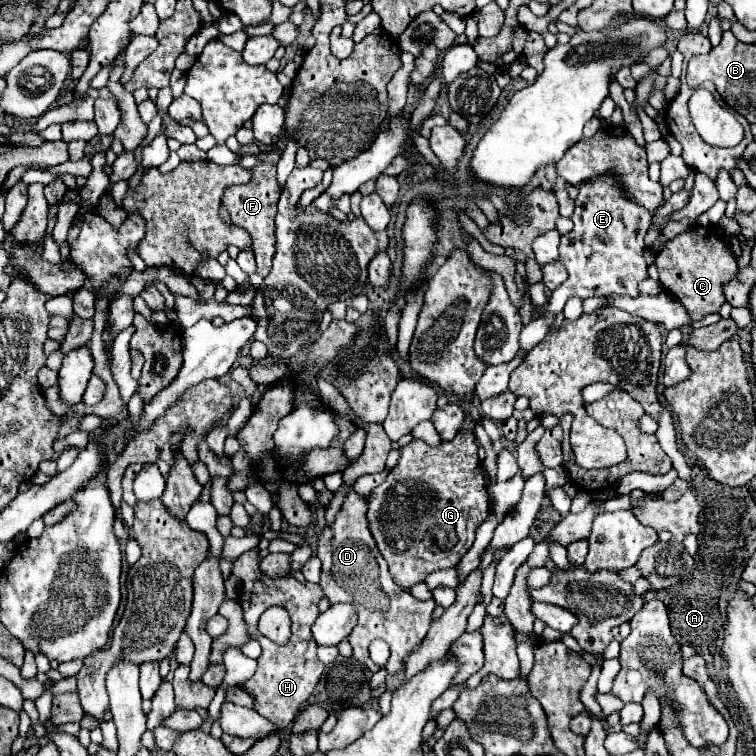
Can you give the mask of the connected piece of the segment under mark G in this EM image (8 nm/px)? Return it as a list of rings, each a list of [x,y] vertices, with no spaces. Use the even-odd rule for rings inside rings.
[[[461,429],[453,441],[443,441],[443,445],[437,449],[429,447],[425,441],[415,439],[407,447],[401,447],[399,463],[387,475],[383,485],[375,487],[373,493],[369,495],[367,499],[369,529],[381,555],[389,563],[393,581],[399,587],[409,589],[411,585],[423,581],[433,571],[455,567],[473,545],[477,523],[483,523],[489,515],[487,483],[481,461],[477,457],[477,449],[479,447],[475,435],[465,429]]]

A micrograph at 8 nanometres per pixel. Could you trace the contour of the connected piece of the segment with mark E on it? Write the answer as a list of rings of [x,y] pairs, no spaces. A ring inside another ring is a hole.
[[[613,171],[597,175],[579,185],[579,195],[575,199],[575,211],[571,219],[575,227],[571,233],[561,237],[559,245],[559,259],[565,265],[569,279],[553,291],[549,303],[543,307],[543,317],[523,327],[521,349],[525,351],[531,351],[531,347],[535,347],[545,337],[569,297],[587,299],[609,293],[637,297],[637,283],[647,277],[647,265],[643,259],[643,237],[649,229],[653,213],[629,199],[625,187],[619,183]]]

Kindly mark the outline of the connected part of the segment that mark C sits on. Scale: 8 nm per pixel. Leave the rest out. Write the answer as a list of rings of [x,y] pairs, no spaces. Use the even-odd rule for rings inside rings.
[[[701,225],[671,239],[669,245],[657,255],[655,265],[659,269],[663,289],[677,297],[689,309],[689,315],[693,315],[695,321],[721,309],[725,303],[723,285],[729,283],[737,273],[737,261],[727,251],[723,237],[719,237],[711,227]]]

